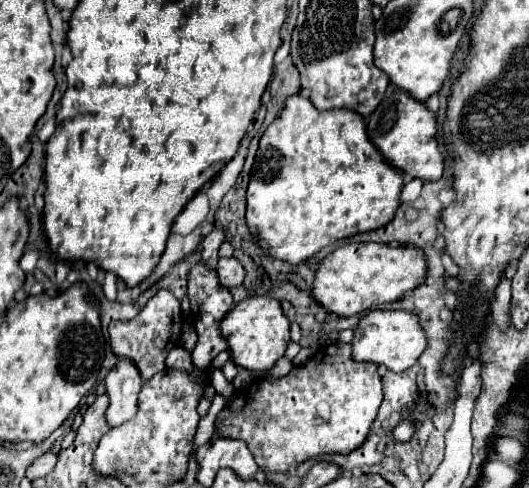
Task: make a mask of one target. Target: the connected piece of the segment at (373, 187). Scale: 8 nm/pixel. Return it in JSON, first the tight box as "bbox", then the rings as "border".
{"bbox":[246,95,402,265],"border":[[[292,95],[260,139],[246,189],[246,223],[268,257],[298,265],[330,243],[390,223],[400,205],[402,185],[402,175],[390,171],[366,139],[366,125],[360,115],[346,109],[322,113],[304,95]]]}

